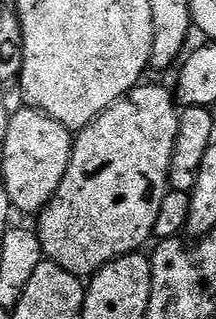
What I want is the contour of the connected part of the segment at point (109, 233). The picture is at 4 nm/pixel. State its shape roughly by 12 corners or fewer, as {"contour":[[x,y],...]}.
{"contour":[[145,84],[73,139],[35,218],[85,280],[153,238],[179,134]]}

